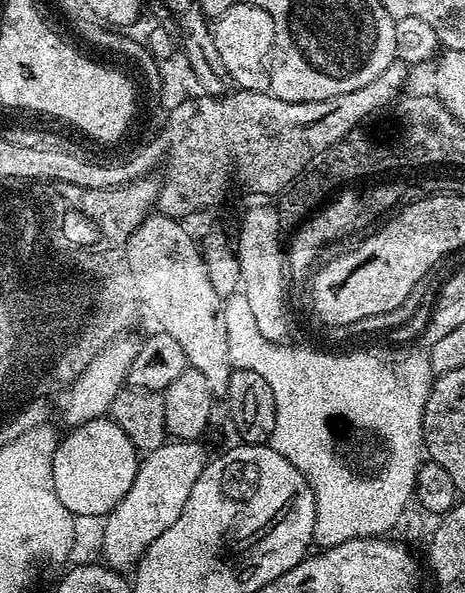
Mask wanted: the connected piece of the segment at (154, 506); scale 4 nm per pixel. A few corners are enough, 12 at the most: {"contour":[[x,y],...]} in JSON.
{"contour":[[195,442],[139,460],[104,518],[100,557],[133,570],[180,519],[202,473]]}

